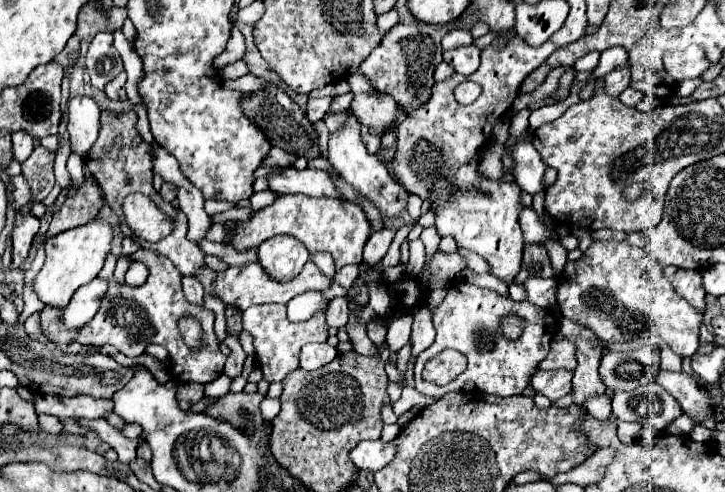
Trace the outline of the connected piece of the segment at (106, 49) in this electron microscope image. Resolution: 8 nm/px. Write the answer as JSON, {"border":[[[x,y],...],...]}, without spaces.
{"border":[[[100,31],[86,53],[86,69],[92,79],[92,87],[104,89],[108,81],[112,81],[120,71],[124,71],[122,59],[112,45],[112,31]]]}

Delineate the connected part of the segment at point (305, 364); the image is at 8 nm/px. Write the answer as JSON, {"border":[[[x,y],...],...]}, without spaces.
{"border":[[[308,343],[302,347],[300,367],[306,371],[314,371],[314,369],[330,363],[336,355],[338,355],[338,351],[328,343]]]}

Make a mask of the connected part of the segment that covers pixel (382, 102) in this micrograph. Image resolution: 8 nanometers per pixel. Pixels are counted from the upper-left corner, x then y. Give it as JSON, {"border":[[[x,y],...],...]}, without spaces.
{"border":[[[360,73],[350,75],[348,85],[354,95],[350,109],[362,125],[374,129],[378,137],[396,127],[398,115],[392,97],[370,91],[370,83]]]}

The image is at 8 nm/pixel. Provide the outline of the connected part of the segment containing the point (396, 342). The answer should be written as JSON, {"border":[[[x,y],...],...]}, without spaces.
{"border":[[[398,313],[392,317],[386,333],[386,349],[390,353],[398,353],[410,339],[412,313]]]}

